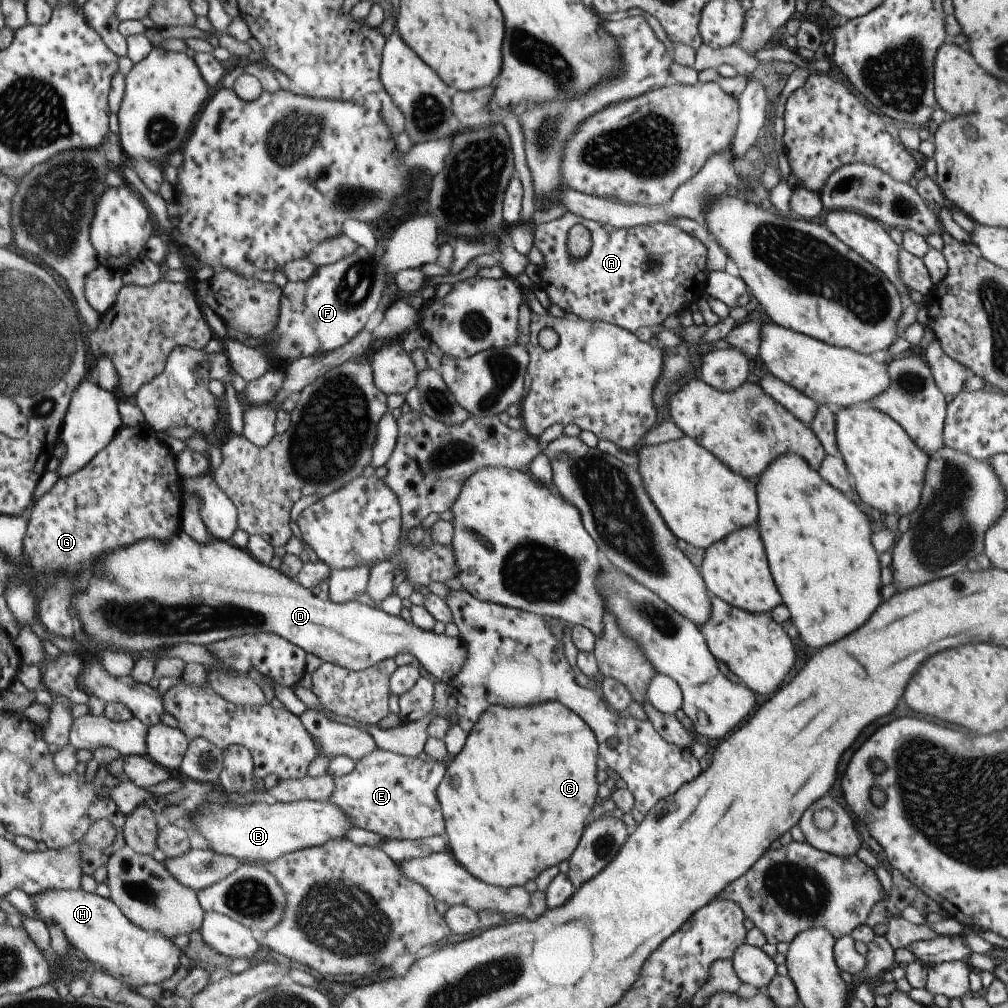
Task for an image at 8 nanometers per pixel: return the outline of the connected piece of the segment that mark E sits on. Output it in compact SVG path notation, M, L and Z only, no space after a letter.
M377 747L371 754L354 762L348 774L334 778L333 794L328 801L347 816L351 826L387 839L425 840L444 834L436 790L445 769L446 762L435 762L423 756L411 758Z

